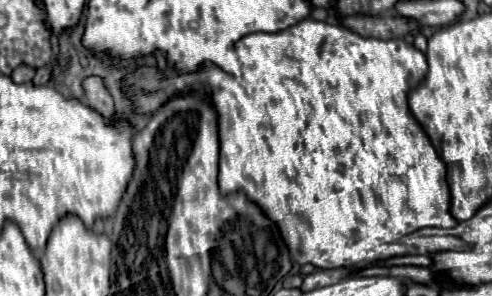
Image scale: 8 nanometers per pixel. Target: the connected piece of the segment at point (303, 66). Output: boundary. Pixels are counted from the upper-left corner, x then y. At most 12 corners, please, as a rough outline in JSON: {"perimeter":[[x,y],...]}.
{"perimeter":[[307,18],[217,66],[125,76],[205,90],[221,194],[291,258],[373,264],[453,228],[407,94],[427,58]]}

